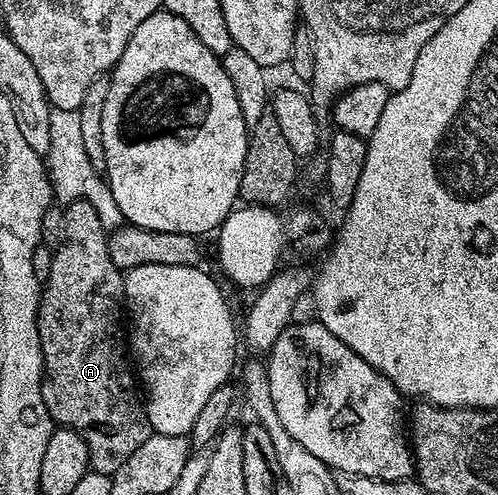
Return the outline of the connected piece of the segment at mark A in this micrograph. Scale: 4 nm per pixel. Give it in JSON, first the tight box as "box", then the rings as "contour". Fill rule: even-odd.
{"box":[37,199,152,477],"contour":[[[77,199],[73,203],[68,203],[63,207],[63,216],[65,217],[65,229],[63,230],[63,240],[54,248],[55,256],[51,259],[51,268],[48,269],[47,275],[45,271],[45,278],[41,283],[41,294],[39,297],[39,316],[37,317],[37,333],[40,335],[40,345],[41,351],[43,353],[43,382],[40,387],[40,393],[42,393],[43,400],[45,401],[45,409],[50,413],[52,422],[57,424],[60,427],[68,427],[73,429],[77,433],[81,433],[81,437],[85,441],[85,445],[89,449],[89,461],[91,462],[90,470],[96,475],[106,475],[108,477],[114,475],[117,469],[121,469],[121,465],[129,457],[129,453],[134,453],[141,445],[145,445],[145,441],[149,436],[152,435],[151,426],[147,420],[147,408],[145,406],[144,400],[141,398],[140,392],[139,395],[135,392],[135,383],[137,387],[137,379],[133,374],[132,364],[129,362],[129,347],[125,342],[125,300],[124,300],[124,272],[117,266],[113,261],[111,256],[111,244],[109,242],[109,233],[101,225],[101,221],[97,218],[97,209],[93,209],[93,205],[89,205],[89,201],[84,199]]]}

